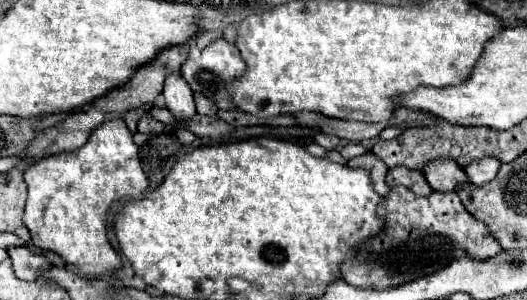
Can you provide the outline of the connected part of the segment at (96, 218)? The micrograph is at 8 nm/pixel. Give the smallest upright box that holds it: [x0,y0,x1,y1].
[23,118,149,274]

